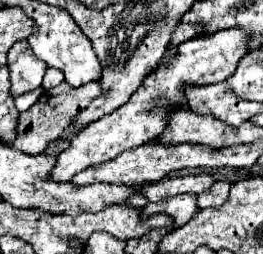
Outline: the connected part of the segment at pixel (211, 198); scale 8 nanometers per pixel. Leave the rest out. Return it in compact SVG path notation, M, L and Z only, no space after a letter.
M216 182L212 186L212 190L202 192L198 196L198 208L210 208L210 206L222 206L228 200L228 190L230 184L228 182Z

